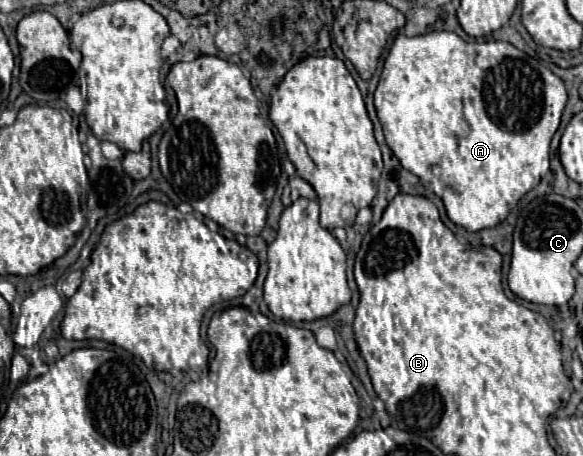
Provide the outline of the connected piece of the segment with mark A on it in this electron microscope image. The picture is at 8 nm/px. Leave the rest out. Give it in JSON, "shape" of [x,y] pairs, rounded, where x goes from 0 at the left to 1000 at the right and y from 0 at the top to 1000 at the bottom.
{"shape":[[[767,66],[732,70],[732,75],[722,75],[722,79],[684,75],[678,83],[671,110],[667,110],[667,123],[664,123],[660,140],[657,140],[657,162],[654,162],[650,189],[643,197],[643,241],[647,241],[647,254],[657,272],[657,289],[660,289],[660,307],[667,316],[667,325],[674,329],[674,338],[681,342],[681,351],[688,355],[688,364],[695,373],[719,386],[726,408],[743,417],[760,439],[760,447],[767,456],[767,474],[774,478],[774,487],[780,487],[784,496],[794,496],[804,509],[818,509],[818,504],[828,504],[828,500],[846,500],[859,482],[866,482],[870,469],[877,465],[877,456],[883,456],[887,443],[911,412],[918,412],[925,404],[925,395],[943,375],[945,303],[959,281],[969,224],[973,224],[973,197],[969,197],[966,175],[959,167],[952,167],[942,149],[925,140],[918,127],[887,110],[880,96],[856,92],[856,88],[801,92],[801,88],[787,83],[780,70],[767,70]]]}

